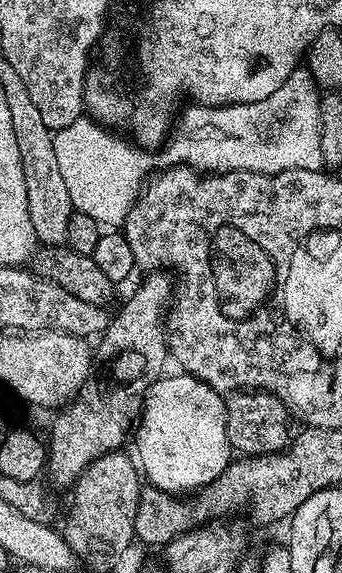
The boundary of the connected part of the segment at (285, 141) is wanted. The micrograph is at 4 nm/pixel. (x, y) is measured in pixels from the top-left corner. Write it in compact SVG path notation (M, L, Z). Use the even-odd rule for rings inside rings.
M297 68L278 90L262 102L230 104L228 112L224 112L224 105L190 104L173 125L160 154L161 165L166 168L180 165L180 158L190 156L204 162L224 160L234 164L237 170L269 175L286 169L319 170L323 167L320 97L320 88L312 73L306 68ZM220 144L226 146L226 156L216 156L220 152Z

